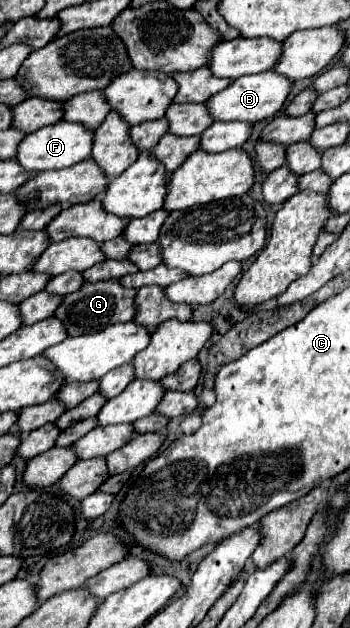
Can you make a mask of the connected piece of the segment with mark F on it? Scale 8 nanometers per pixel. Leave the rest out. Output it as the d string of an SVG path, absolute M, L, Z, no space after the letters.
M57 122L45 128L39 128L37 132L31 132L23 138L19 144L17 152L17 162L31 172L45 172L45 170L57 170L57 168L67 168L73 166L81 160L87 160L93 150L93 130L85 128L79 122Z

